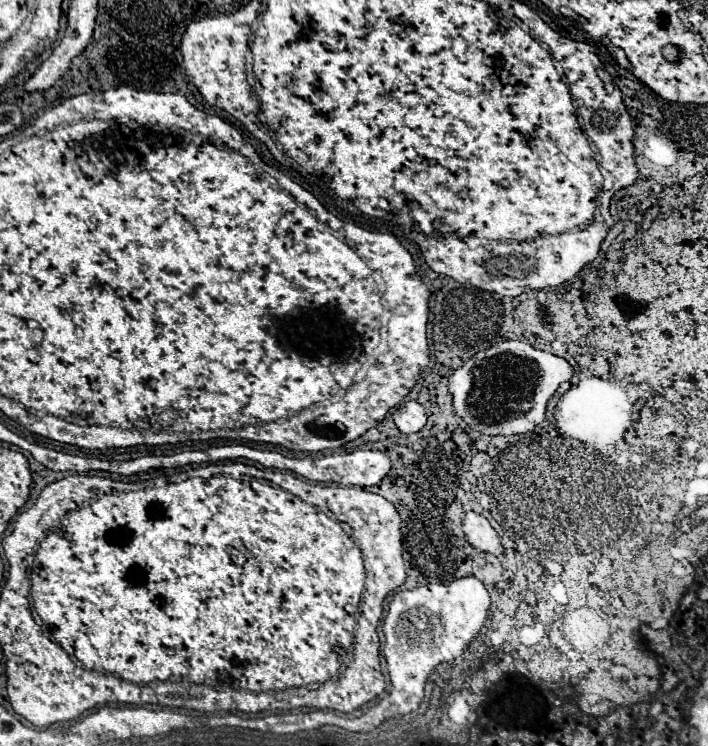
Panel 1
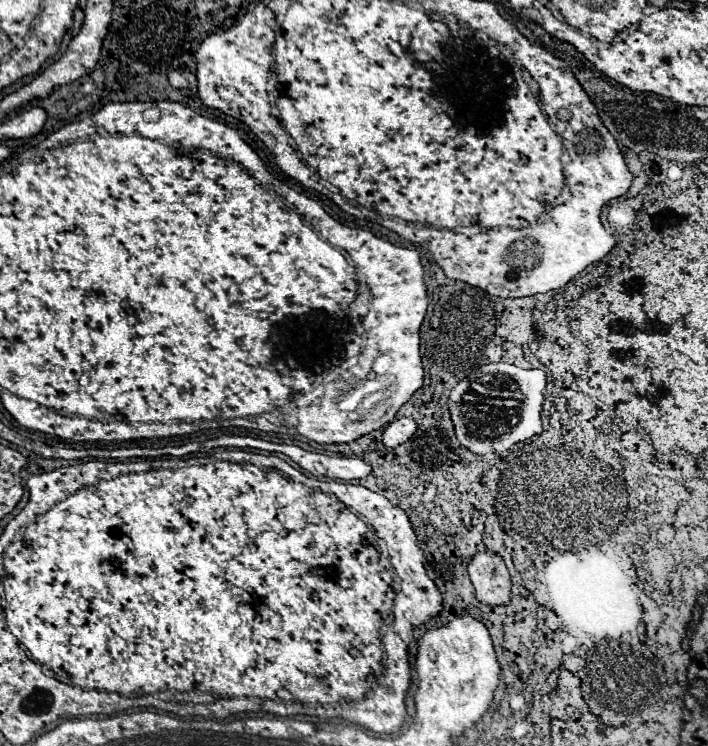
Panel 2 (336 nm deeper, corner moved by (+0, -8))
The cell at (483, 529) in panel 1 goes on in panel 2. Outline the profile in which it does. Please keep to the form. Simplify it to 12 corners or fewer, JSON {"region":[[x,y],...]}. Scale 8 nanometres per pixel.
{"region":[[494,552],[468,564],[478,602],[506,606],[510,576]]}

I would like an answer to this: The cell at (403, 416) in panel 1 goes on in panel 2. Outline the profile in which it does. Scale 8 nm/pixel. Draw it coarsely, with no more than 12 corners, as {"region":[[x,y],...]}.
{"region":[[408,416],[386,426],[382,444],[396,448],[416,432],[416,422]]}

